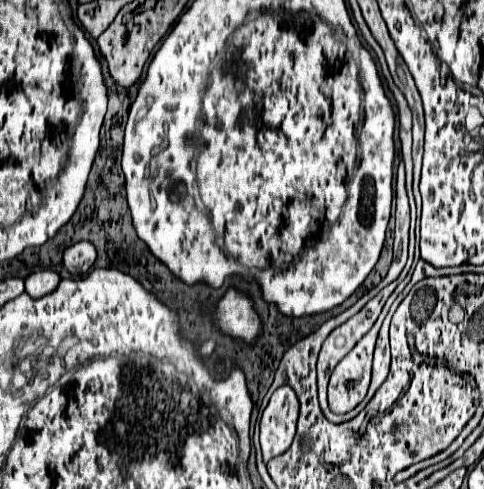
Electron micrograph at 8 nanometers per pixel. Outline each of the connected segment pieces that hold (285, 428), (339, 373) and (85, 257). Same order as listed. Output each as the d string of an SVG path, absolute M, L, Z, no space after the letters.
M288 384L280 386L272 394L260 418L260 446L266 462L290 448L296 434L298 412L300 402L296 398L296 392Z
M376 324L334 368L328 384L328 402L332 412L344 414L358 406L366 396L378 328L380 326Z
M78 242L64 250L64 266L72 276L84 276L96 260L96 248L90 242Z

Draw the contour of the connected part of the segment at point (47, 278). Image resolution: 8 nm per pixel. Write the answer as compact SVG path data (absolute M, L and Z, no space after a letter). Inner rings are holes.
M40 270L40 272L34 272L26 278L26 292L32 298L42 298L42 296L54 292L58 282L60 282L60 276L56 272Z

